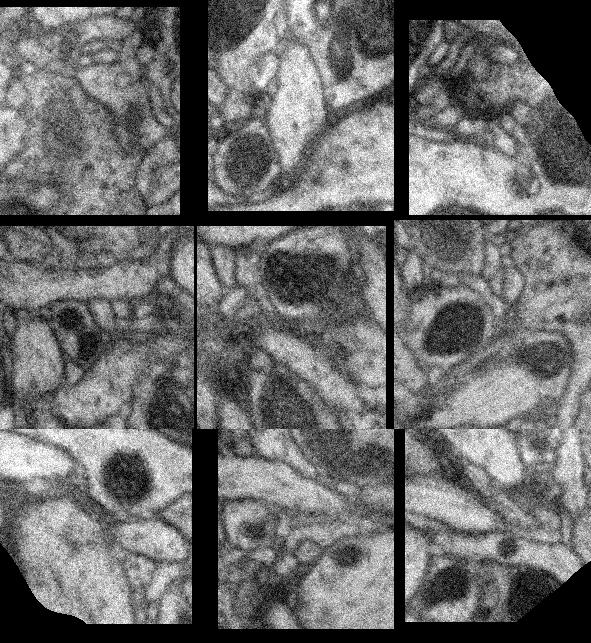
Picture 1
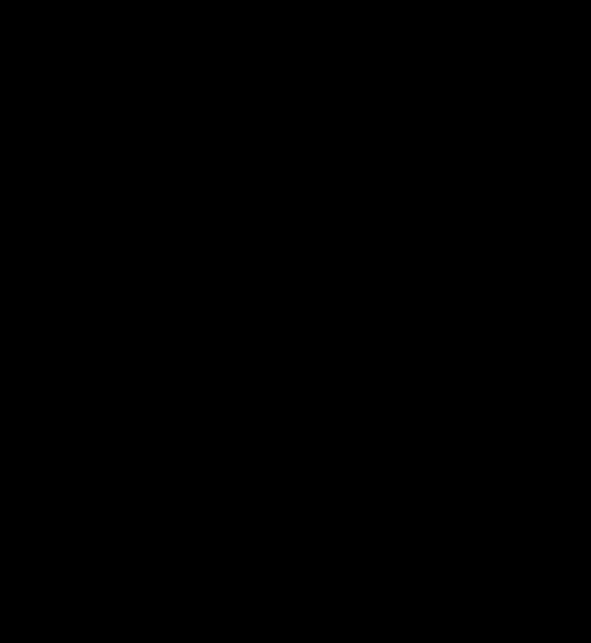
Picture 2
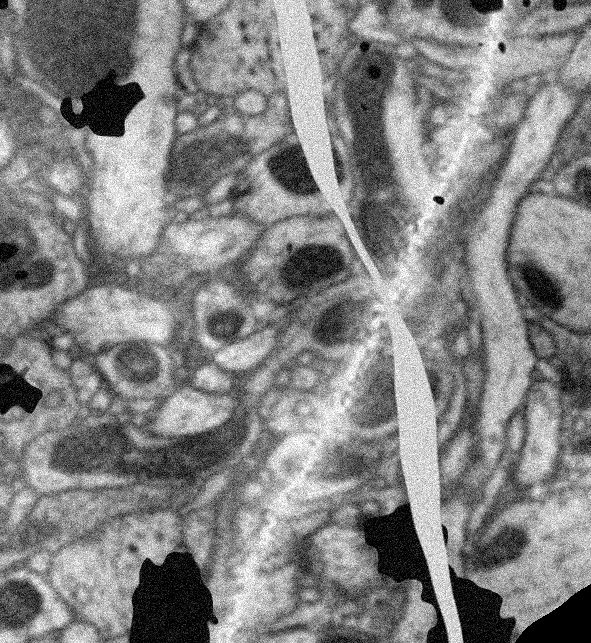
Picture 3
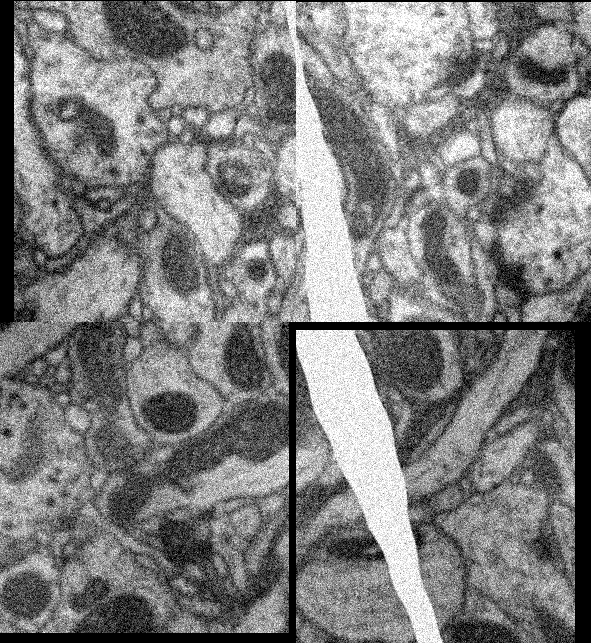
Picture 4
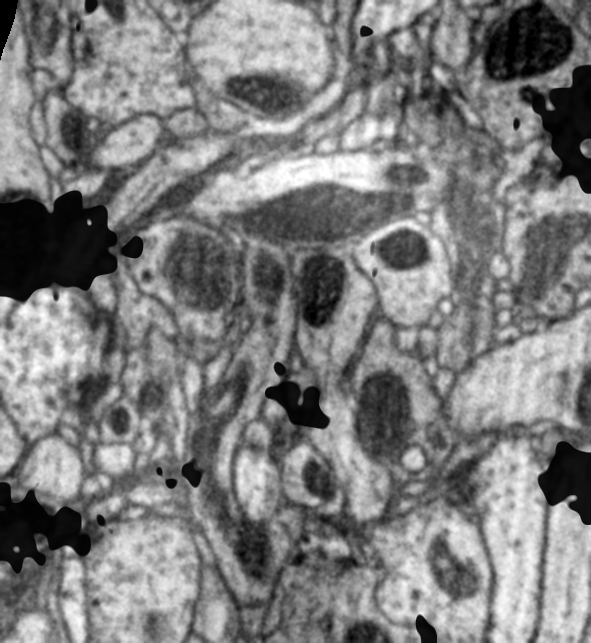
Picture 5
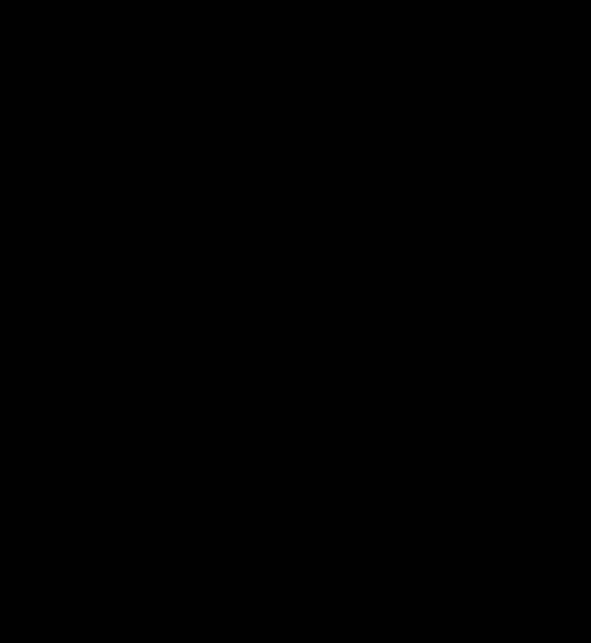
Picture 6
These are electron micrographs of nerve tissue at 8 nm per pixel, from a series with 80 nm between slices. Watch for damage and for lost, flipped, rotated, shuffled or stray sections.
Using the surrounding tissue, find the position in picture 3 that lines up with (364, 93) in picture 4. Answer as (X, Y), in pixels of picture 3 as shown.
(145, 499)

